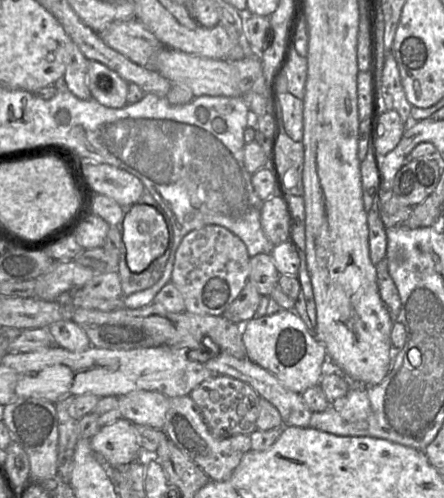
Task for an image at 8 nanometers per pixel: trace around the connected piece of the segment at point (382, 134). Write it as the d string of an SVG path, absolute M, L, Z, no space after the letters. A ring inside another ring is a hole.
M395 110L380 113L376 127L374 148L377 155L385 155L392 151L400 142L406 124Z

